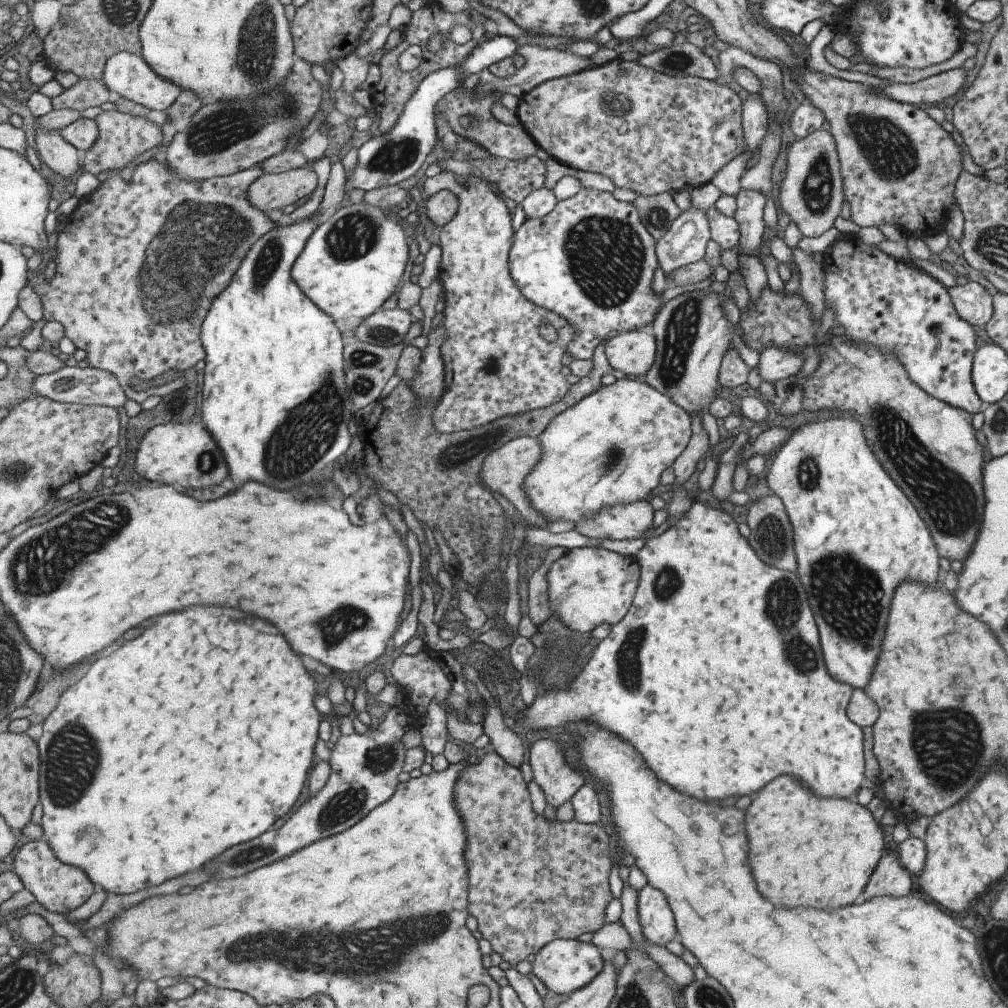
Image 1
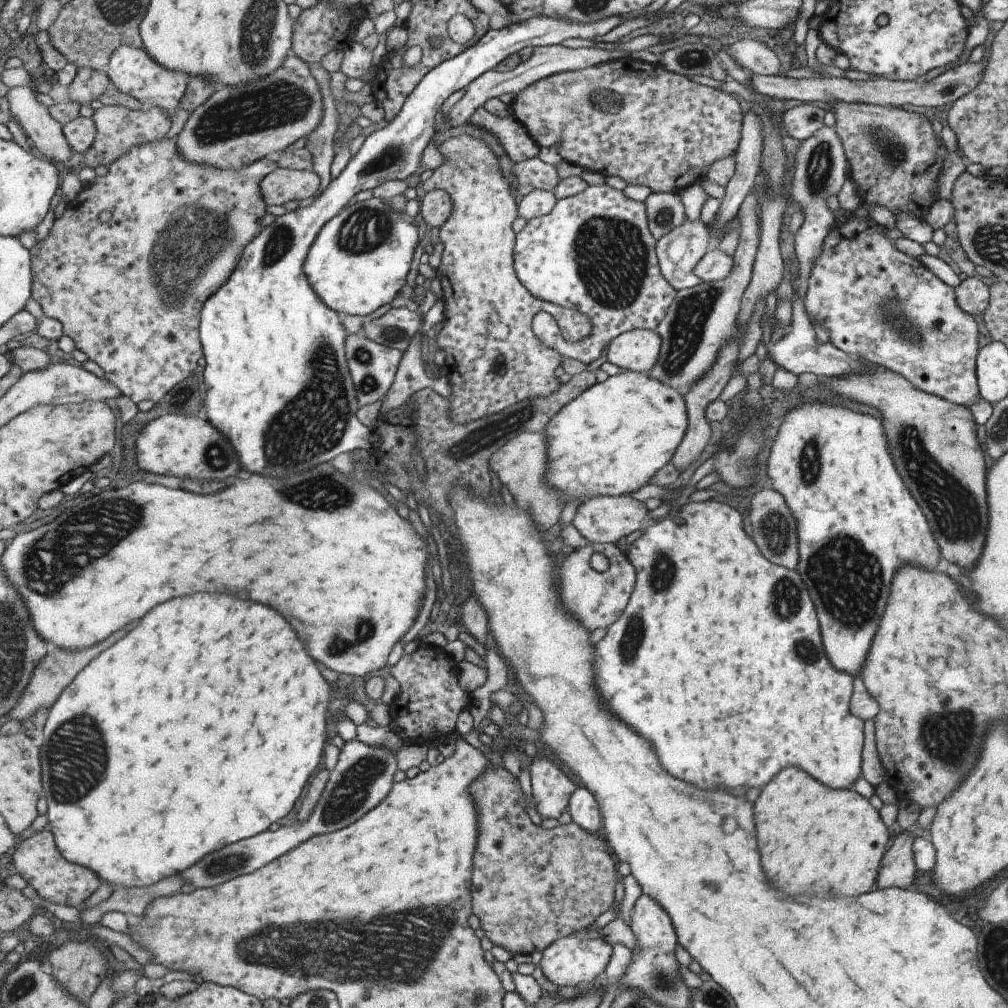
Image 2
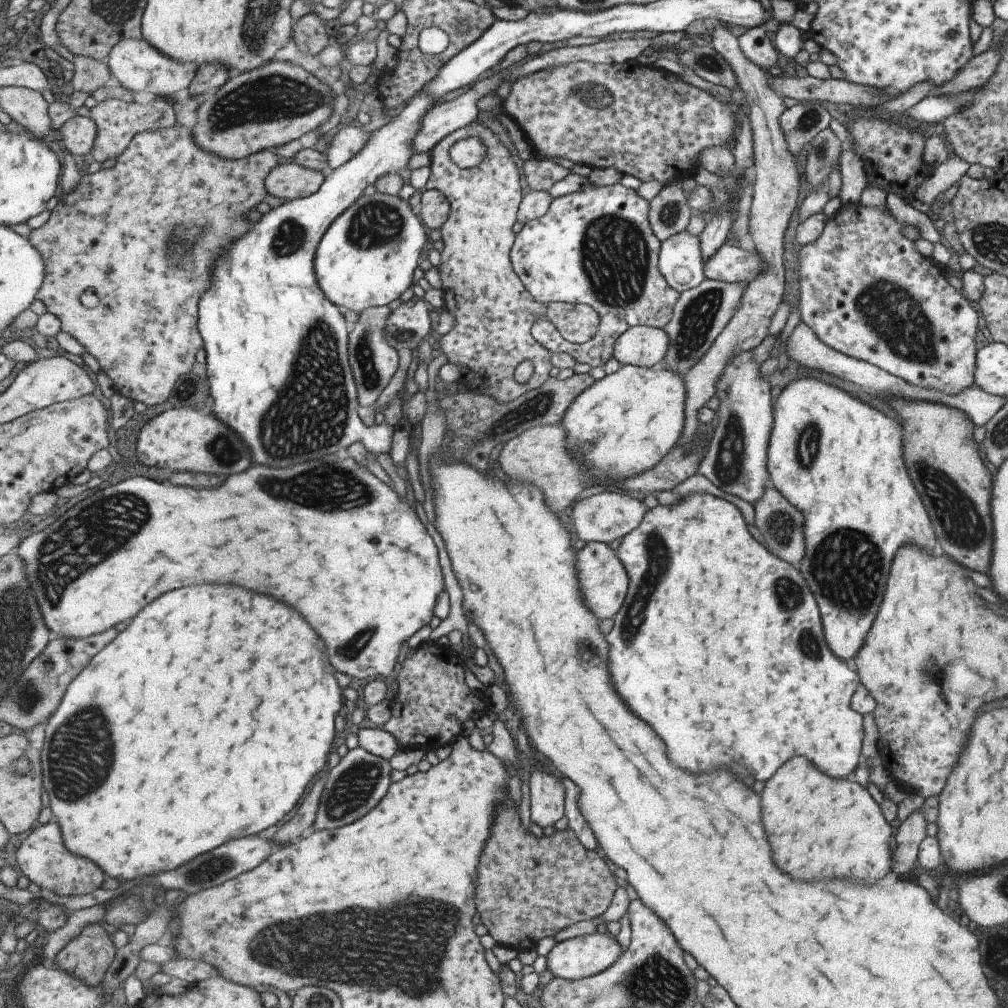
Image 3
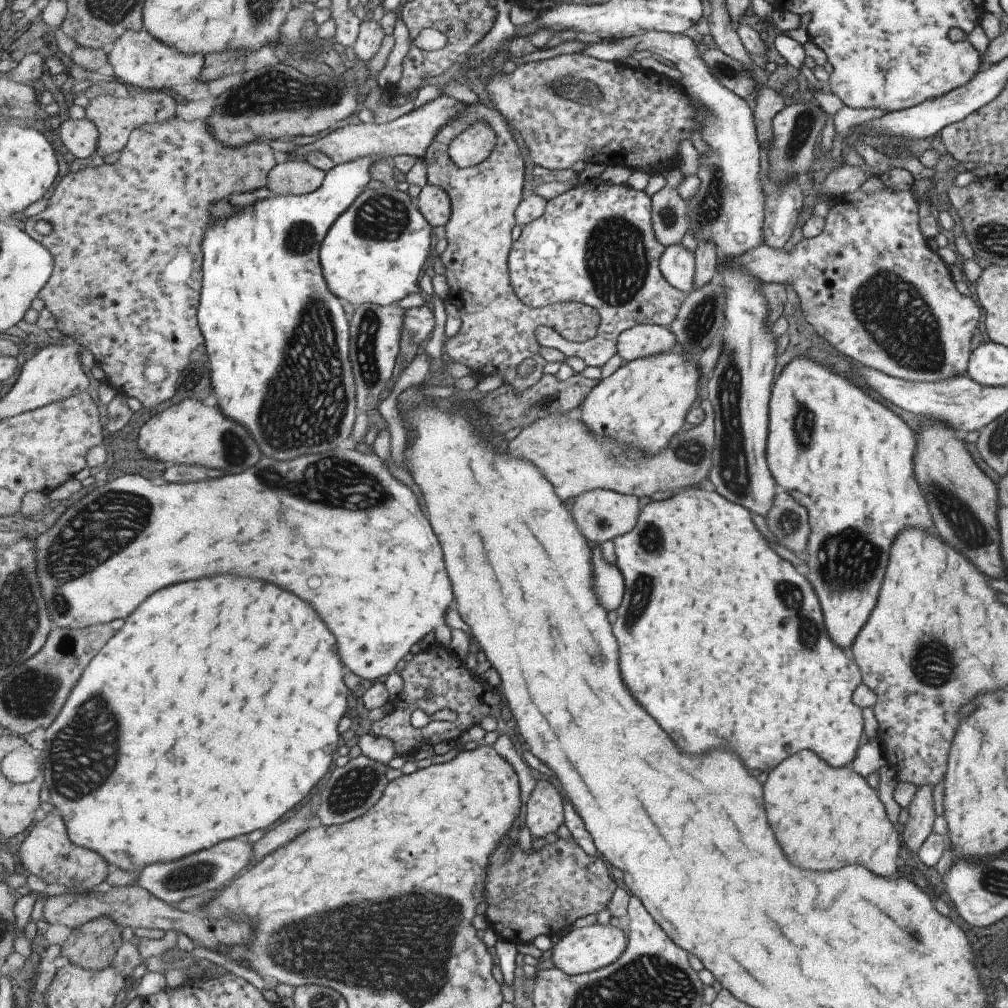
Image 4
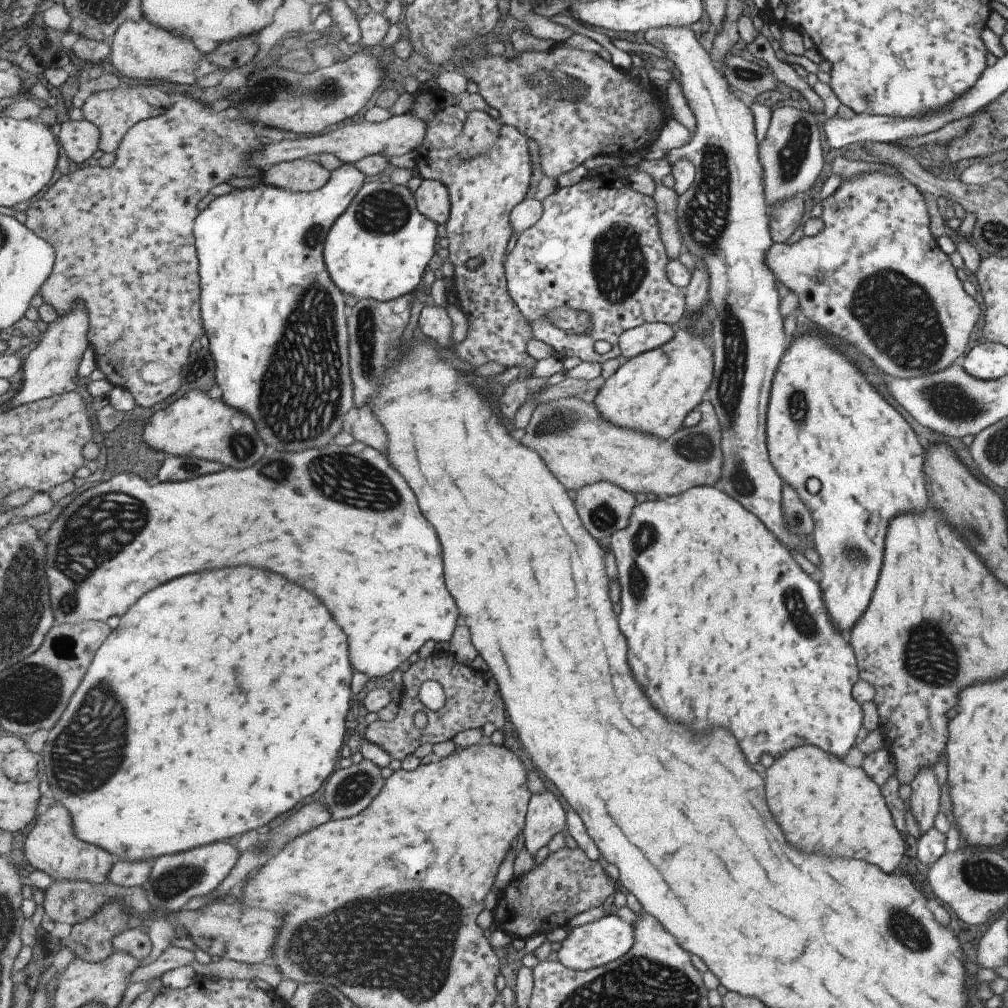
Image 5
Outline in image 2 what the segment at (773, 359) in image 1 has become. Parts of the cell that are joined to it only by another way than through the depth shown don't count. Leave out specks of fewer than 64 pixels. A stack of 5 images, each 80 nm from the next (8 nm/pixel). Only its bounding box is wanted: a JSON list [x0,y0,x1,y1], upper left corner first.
[759,285,865,377]

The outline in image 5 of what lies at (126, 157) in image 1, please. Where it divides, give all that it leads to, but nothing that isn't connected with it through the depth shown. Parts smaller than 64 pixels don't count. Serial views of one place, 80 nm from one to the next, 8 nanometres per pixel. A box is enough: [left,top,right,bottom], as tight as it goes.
[82,85,177,153]

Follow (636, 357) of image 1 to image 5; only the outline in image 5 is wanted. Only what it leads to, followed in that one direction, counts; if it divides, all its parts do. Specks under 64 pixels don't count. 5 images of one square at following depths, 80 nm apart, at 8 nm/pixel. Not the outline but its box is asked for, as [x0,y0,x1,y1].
[618,322,674,359]

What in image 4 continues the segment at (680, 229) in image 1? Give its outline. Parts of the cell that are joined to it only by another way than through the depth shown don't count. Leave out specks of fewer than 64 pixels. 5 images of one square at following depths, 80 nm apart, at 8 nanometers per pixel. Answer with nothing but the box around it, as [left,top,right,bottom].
[659,244,694,293]

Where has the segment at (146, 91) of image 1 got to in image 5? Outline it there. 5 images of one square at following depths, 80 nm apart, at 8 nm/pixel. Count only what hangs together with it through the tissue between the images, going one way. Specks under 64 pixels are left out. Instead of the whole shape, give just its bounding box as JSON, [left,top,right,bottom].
[109,19,203,87]

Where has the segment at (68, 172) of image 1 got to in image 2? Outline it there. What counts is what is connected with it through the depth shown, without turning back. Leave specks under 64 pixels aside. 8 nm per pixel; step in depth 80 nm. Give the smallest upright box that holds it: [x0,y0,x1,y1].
[3,85,74,164]

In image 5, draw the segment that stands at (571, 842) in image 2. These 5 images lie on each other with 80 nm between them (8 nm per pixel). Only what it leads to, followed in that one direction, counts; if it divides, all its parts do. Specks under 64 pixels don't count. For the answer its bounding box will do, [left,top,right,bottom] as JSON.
[493,848,614,940]

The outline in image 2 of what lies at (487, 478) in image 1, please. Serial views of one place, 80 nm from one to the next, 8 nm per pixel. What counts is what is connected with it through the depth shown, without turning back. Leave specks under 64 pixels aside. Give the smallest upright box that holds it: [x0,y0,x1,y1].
[490,433,564,530]

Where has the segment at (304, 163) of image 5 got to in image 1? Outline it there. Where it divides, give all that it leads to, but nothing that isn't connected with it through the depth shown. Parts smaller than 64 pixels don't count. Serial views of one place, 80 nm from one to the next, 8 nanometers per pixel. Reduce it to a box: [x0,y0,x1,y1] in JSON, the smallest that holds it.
[249,167,319,212]

